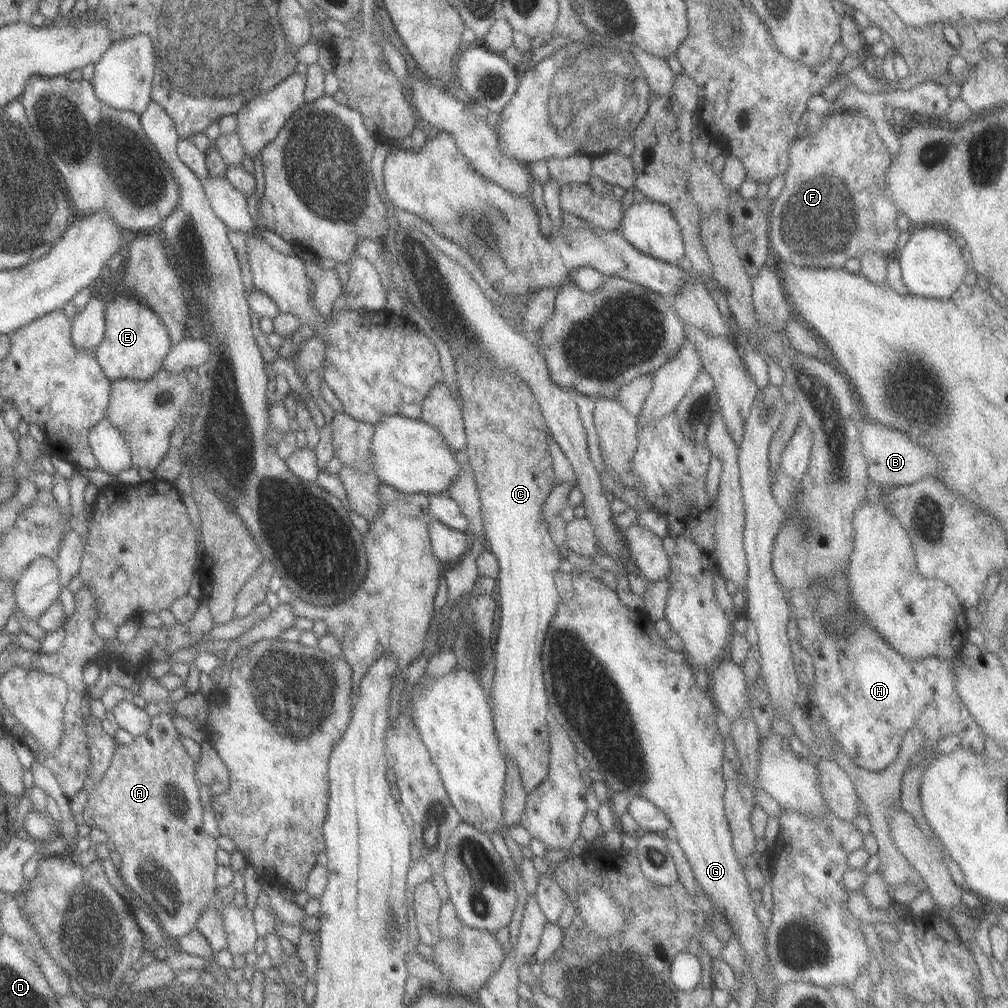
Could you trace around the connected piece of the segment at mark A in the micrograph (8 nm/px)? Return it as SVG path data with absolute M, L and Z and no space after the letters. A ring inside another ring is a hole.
M158 713L150 717L150 727L145 734L133 737L128 744L116 745L110 765L103 773L99 784L96 784L91 792L87 793L85 808L80 813L84 819L85 825L92 829L97 829L105 834L107 840L113 844L114 855L116 856L116 867L118 877L121 879L123 886L135 896L137 903L144 907L150 913L155 922L160 927L162 935L170 943L176 943L177 939L189 933L197 923L201 914L211 908L217 900L217 886L215 885L215 870L218 866L215 858L215 851L218 848L216 839L207 835L202 829L202 810L199 803L199 791L196 775L194 774L194 760L183 750L179 734L175 731L173 721L169 713Z

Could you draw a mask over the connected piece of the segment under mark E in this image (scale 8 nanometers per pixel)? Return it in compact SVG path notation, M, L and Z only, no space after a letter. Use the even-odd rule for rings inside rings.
M117 296L107 299L104 331L93 353L102 373L110 380L146 381L162 368L170 340L159 317L140 301Z

